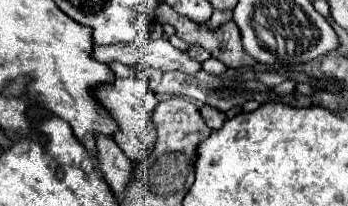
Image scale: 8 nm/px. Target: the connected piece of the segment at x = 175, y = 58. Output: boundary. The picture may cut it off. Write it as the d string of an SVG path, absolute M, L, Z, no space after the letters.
M154 39L146 45L138 43L116 43L116 45L94 45L92 59L100 63L120 61L124 65L148 65L160 71L200 71L200 63L190 59L184 51L170 45L168 39Z

